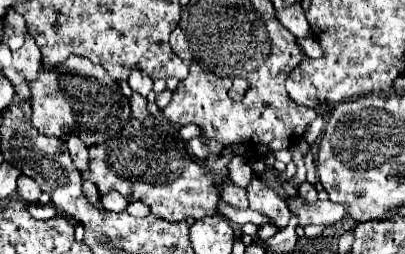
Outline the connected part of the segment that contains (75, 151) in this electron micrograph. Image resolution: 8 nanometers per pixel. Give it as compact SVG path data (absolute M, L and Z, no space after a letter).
M68 134L62 138L70 150L70 156L72 156L72 162L74 166L80 170L80 172L90 172L90 162L88 162L88 148L86 144L76 136L76 134Z

